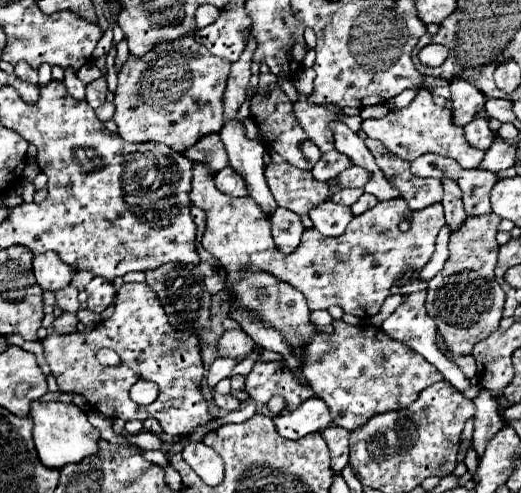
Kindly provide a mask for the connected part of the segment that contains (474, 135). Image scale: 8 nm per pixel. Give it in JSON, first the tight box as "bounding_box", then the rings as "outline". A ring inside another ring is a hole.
{"bounding_box":[465,117,493,149],"outline":[[[475,117],[467,127],[465,127],[465,139],[471,147],[475,149],[489,149],[493,143],[493,131],[487,127],[487,119]]]}

